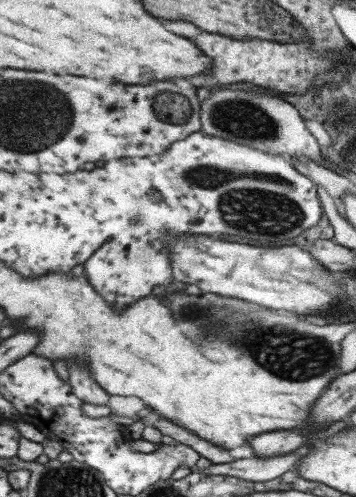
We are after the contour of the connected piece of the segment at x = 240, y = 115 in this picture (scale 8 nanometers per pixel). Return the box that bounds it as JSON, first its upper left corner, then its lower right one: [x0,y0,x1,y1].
[200,87,328,165]

